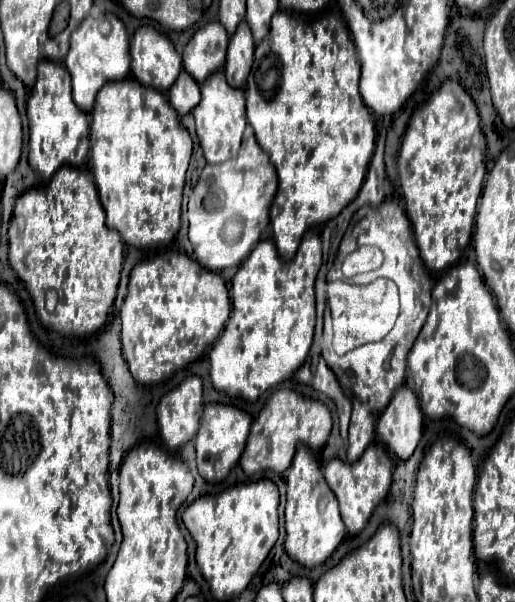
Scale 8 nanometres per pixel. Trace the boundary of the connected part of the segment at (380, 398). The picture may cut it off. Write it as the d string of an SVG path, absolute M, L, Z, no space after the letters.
M386 200L384 204L380 204L380 208L362 208L356 216L360 218L352 218L350 226L340 242L338 248L338 256L334 260L334 266L328 274L328 280L348 280L340 274L340 266L346 254L350 254L352 250L356 250L356 246L360 244L370 244L370 246L378 246L384 254L384 262L378 270L368 272L368 274L358 274L356 276L356 284L366 284L368 280L376 280L376 278L390 278L396 282L398 290L400 290L400 314L398 320L394 324L394 328L386 334L384 340L380 342L372 342L372 344L364 344L344 356L336 356L328 344L328 340L324 338L324 348L322 348L322 356L324 360L330 364L330 368L336 372L342 388L346 392L350 392L350 388L360 396L366 398L370 402L370 408L374 414L382 412L392 394L396 392L396 388L400 388L404 384L406 378L406 354L412 346L412 342L416 340L420 328L426 322L428 310L430 310L430 292L432 292L432 278L424 266L424 262L420 260L420 252L414 240L414 232L410 226L410 220L406 216L406 210L394 202L394 200Z

